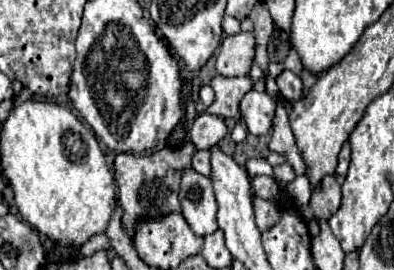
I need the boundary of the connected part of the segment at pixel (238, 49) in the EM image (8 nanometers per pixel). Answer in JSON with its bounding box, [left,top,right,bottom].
[217,32,255,76]

